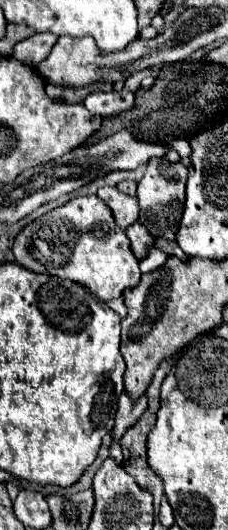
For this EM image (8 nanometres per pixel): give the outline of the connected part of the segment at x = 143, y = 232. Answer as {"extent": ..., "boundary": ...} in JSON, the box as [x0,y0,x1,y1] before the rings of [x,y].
{"extent":[125,221,155,259],"boundary":[[[135,221],[131,227],[127,227],[125,235],[129,237],[131,251],[135,253],[137,259],[143,259],[149,253],[149,249],[153,247],[153,243],[155,243],[155,239],[151,237],[151,233],[139,221]]]}

